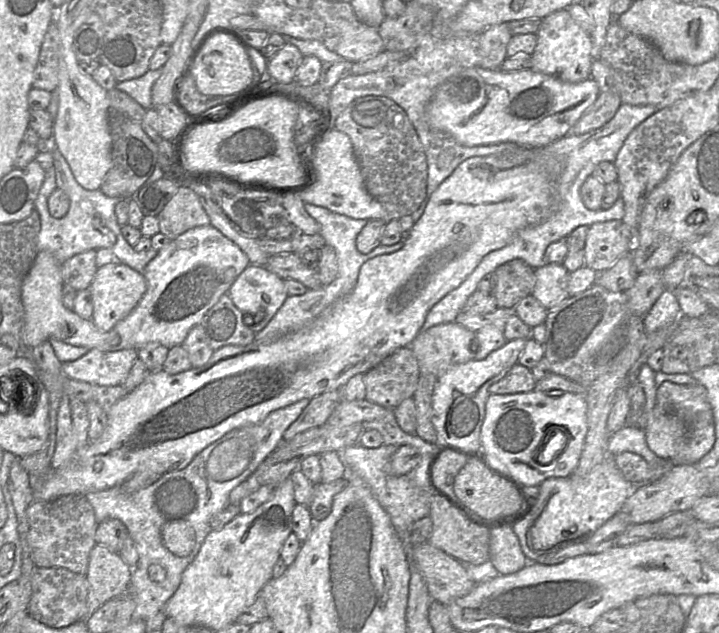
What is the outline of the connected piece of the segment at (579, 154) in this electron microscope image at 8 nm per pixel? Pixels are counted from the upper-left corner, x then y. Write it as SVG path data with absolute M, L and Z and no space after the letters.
M621 104L614 116L603 126L577 136L563 136L548 145L538 149L531 164L539 165L540 169L552 180L558 195L558 207L555 213L546 221L525 227L514 234L511 241L500 249L488 253L473 270L473 272L455 289L447 293L428 312L420 329L427 329L442 324L455 322L471 294L477 291L480 280L489 273L493 273L500 265L521 259L532 268L542 266L545 261L547 247L560 239L567 238L577 227L590 226L596 222L622 220L625 215L625 204L620 196L607 209L591 210L585 207L580 196L580 189L587 177L593 174L595 167L602 161L614 162L616 156L629 133L650 115L658 111L651 105Z

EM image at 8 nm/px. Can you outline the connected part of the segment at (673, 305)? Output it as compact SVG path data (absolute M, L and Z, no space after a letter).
M666 289L643 318L646 333L652 333L678 321L681 315L681 309L674 291Z

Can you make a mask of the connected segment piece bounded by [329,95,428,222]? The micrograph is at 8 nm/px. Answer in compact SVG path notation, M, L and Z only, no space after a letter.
M367 95L352 101L329 125L345 133L351 140L367 192L387 211L387 221L414 213L427 193L428 167L419 136L407 113L384 95Z

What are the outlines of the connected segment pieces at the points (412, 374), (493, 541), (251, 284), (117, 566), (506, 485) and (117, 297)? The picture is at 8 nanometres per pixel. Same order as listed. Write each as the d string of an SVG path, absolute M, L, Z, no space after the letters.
M409 346L402 347L364 373L364 382L366 385L365 399L393 410L403 400L413 397L419 376L419 363L412 349Z
M503 525L490 529L490 561L500 575L509 575L523 569L528 561L513 527Z
M249 264L243 270L233 282L227 294L243 314L247 313L253 317L254 323L250 328L255 333L261 331L268 324L289 296L283 279L268 271L265 266L256 264Z
M96 544L90 552L87 581L87 617L105 602L127 592L132 569L125 564L119 553Z
M476 457L467 459L464 467L458 472L453 484L454 493L468 515L482 522L491 523L495 520L518 513L525 504L525 499L509 482L494 475Z
M106 264L97 269L89 289L93 301L91 320L98 330L109 332L136 307L147 290L147 282L143 273L126 264Z

